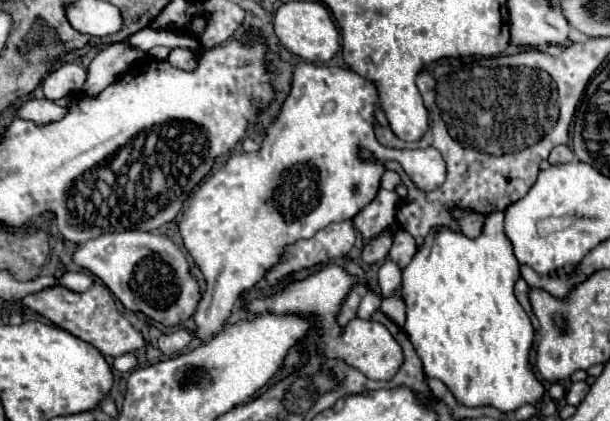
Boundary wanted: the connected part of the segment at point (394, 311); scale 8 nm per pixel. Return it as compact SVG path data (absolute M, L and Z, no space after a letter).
M397 290L393 296L383 298L381 310L383 310L395 324L403 326L407 316L405 316L405 300L403 300L403 296L401 296L401 290Z

